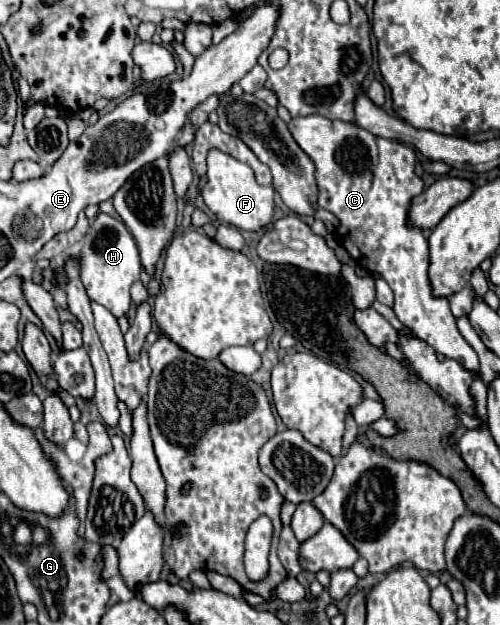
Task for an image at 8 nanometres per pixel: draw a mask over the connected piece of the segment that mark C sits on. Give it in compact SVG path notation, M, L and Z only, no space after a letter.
M322 115L296 117L288 123L288 129L300 149L314 161L316 165L316 185L318 185L318 205L326 211L334 213L340 221L336 229L338 243L350 253L358 267L368 271L370 275L382 277L390 289L394 291L394 313L396 317L420 339L424 339L434 351L444 353L448 359L456 359L466 369L478 371L478 355L470 347L470 343L460 335L456 321L450 313L448 299L432 297L428 283L428 241L420 229L408 225L410 201L424 191L424 181L414 173L416 153L412 147L394 141L382 139L364 131L362 127L348 125L344 121L330 121Z

